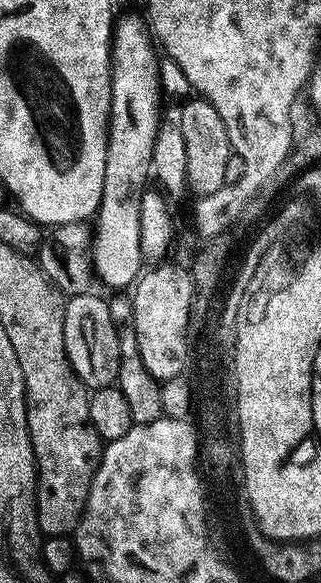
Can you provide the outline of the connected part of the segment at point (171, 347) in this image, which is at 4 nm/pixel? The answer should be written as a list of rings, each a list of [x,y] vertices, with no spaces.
[[[163,262],[155,267],[159,266],[160,268],[155,268],[152,272],[144,271],[136,279],[133,285],[135,296],[132,295],[130,301],[131,320],[135,325],[135,337],[141,362],[145,362],[145,370],[149,370],[152,378],[162,382],[173,379],[173,373],[178,372],[183,363],[183,323],[186,320],[186,309],[196,299],[197,292],[188,288],[187,277],[183,276],[183,273],[172,271],[171,263]]]

